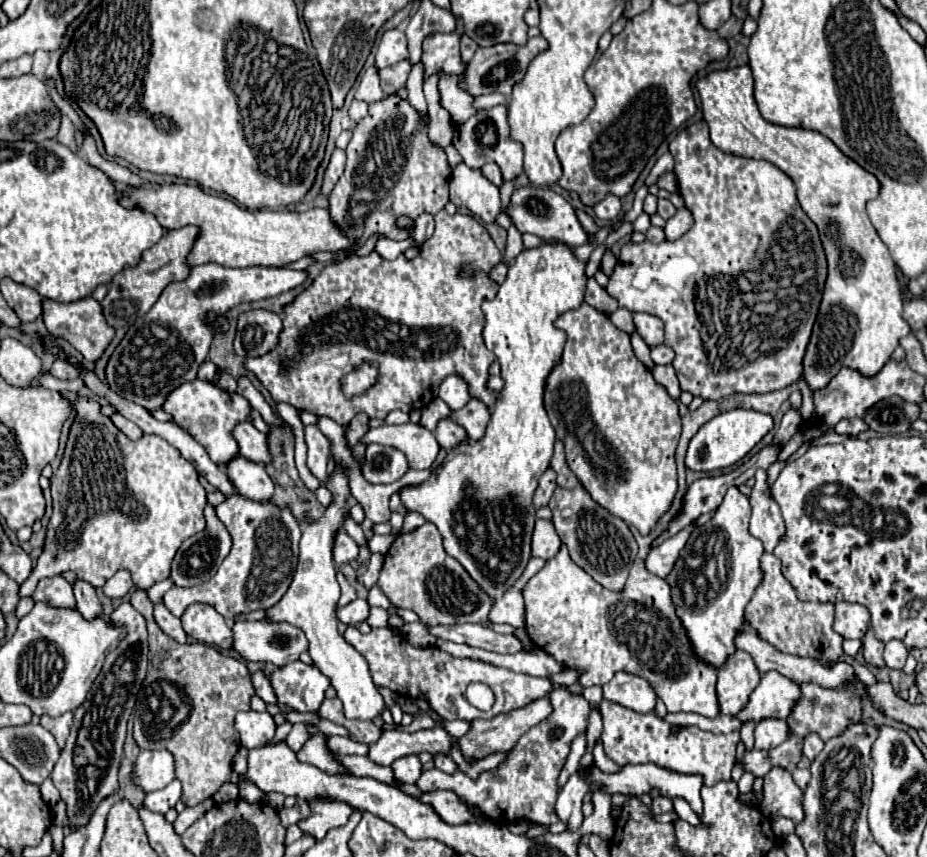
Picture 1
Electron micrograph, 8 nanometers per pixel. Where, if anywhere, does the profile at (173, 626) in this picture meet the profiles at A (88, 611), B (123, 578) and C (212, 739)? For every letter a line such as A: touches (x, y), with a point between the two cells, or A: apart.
A: apart
B: apart
C: touches (163, 630)

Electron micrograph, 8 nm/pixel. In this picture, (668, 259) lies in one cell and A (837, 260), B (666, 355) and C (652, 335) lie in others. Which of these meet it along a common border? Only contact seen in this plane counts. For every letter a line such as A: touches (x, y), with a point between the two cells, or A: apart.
A: touches (803, 213)
B: touches (673, 351)
C: touches (657, 317)

